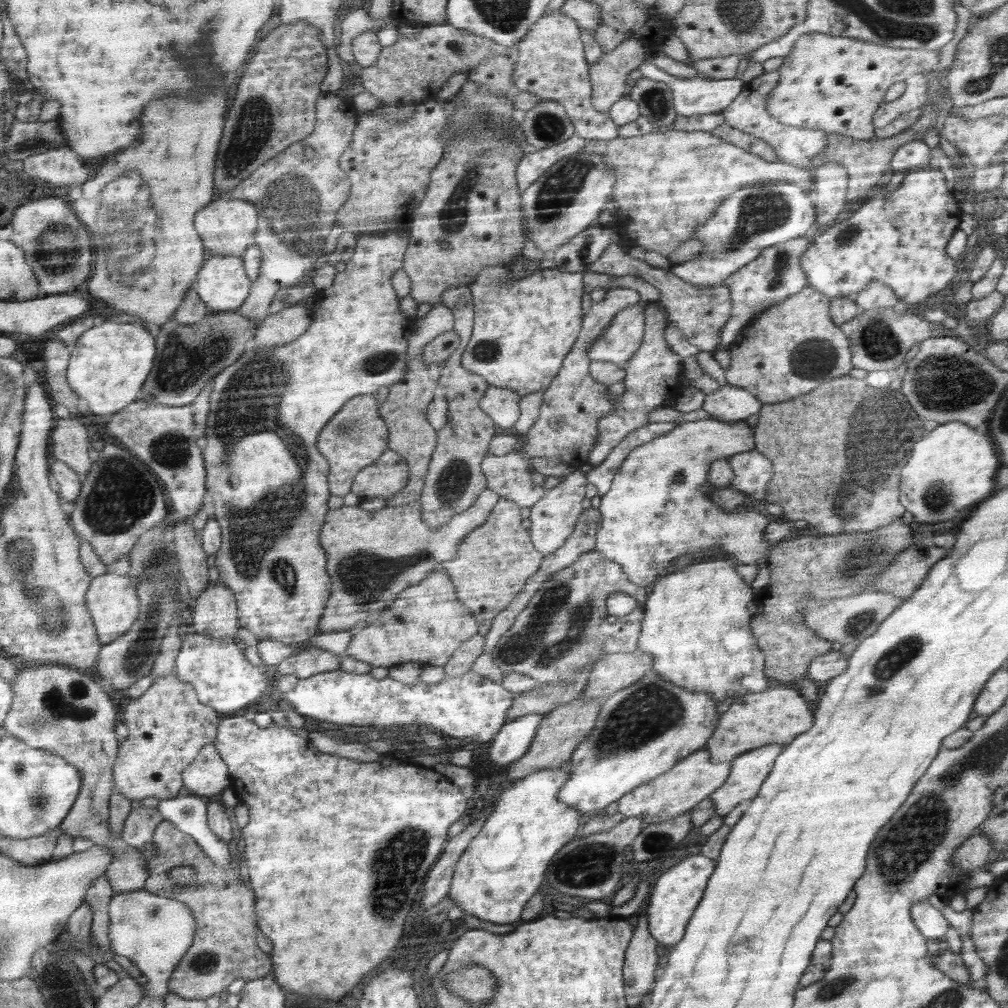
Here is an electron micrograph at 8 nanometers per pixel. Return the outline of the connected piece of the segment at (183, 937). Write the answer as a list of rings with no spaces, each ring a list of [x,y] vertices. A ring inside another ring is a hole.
[[[146,888],[120,893],[110,905],[112,927],[110,936],[118,955],[128,956],[150,978],[145,998],[166,998],[170,994],[170,979],[186,958],[197,938],[198,920],[190,906],[178,900],[159,896]]]

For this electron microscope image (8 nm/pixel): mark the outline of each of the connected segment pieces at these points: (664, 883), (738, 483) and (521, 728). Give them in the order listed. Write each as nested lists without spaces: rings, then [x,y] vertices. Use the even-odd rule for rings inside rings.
[[[698,853],[683,859],[667,871],[664,870],[656,880],[652,887],[654,892],[647,899],[645,908],[648,913],[650,935],[667,949],[681,942],[693,912],[704,899],[708,879],[716,867],[716,860]]]
[[[755,448],[728,457],[734,472],[731,486],[754,500],[766,500],[770,480],[773,480],[774,462]]]
[[[529,714],[510,720],[491,741],[490,760],[498,768],[508,768],[530,752],[544,714]]]

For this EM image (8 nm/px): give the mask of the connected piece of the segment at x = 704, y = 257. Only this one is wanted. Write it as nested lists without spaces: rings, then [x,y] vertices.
[[[756,183],[732,193],[717,209],[714,219],[706,220],[692,234],[702,241],[702,252],[692,260],[672,266],[671,274],[697,287],[720,286],[728,276],[752,263],[768,247],[808,234],[808,228],[816,223],[812,198],[808,198],[796,183]]]

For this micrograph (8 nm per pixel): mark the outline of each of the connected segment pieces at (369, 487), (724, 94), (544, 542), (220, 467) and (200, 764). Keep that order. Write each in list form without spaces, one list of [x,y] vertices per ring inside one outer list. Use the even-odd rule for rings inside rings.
[[[386,450],[380,459],[358,472],[352,491],[362,500],[384,497],[386,500],[408,483],[408,464],[403,456]]]
[[[646,59],[637,69],[642,72],[643,77],[665,82],[670,87],[673,94],[674,110],[676,110],[677,116],[680,117],[710,116],[714,113],[720,113],[742,92],[744,86],[742,79],[736,77],[724,80],[702,76],[698,78],[675,77]]]
[[[576,470],[564,478],[560,477],[560,480],[557,486],[547,489],[541,500],[538,500],[538,503],[531,507],[529,516],[533,544],[544,557],[552,555],[553,552],[565,546],[566,539],[573,534],[577,520],[584,510],[582,500],[585,497],[586,485],[589,483],[584,477],[584,473]]]
[[[401,229],[400,231],[390,232],[383,236],[361,235],[357,238],[354,254],[345,262],[346,268],[343,272],[337,273],[334,276],[331,287],[322,289],[318,296],[318,305],[312,310],[313,318],[310,321],[308,330],[298,336],[294,342],[284,344],[280,348],[272,348],[272,350],[248,350],[238,358],[236,364],[232,364],[230,368],[226,368],[216,377],[216,385],[214,385],[214,393],[212,393],[212,409],[210,409],[210,420],[208,423],[207,432],[207,447],[205,448],[205,459],[207,462],[207,488],[209,495],[213,497],[215,506],[215,518],[220,522],[223,528],[223,545],[220,551],[217,552],[216,566],[220,572],[220,581],[224,582],[224,586],[234,590],[238,601],[238,617],[239,624],[250,631],[262,641],[271,639],[273,642],[278,642],[284,645],[297,648],[297,652],[293,656],[288,656],[282,662],[277,664],[277,670],[271,671],[274,676],[285,676],[293,674],[298,679],[308,679],[310,676],[315,676],[322,672],[336,670],[340,667],[340,662],[343,657],[337,656],[328,650],[306,646],[308,641],[314,636],[317,636],[318,624],[321,617],[326,612],[326,606],[329,602],[329,596],[332,594],[333,582],[328,573],[328,565],[326,564],[325,547],[321,544],[321,530],[325,526],[326,515],[328,513],[328,505],[330,494],[328,494],[328,473],[330,466],[318,452],[316,443],[318,435],[322,428],[325,428],[327,422],[342,410],[345,403],[358,394],[376,393],[380,387],[392,386],[398,383],[400,379],[404,379],[406,373],[406,355],[409,350],[409,338],[415,331],[417,325],[414,326],[414,320],[410,320],[400,308],[400,299],[396,295],[396,291],[391,284],[391,278],[396,270],[404,267],[405,252],[409,246],[409,231]]]
[[[210,743],[198,754],[194,763],[183,774],[188,793],[209,799],[224,793],[233,784],[229,765],[224,761],[216,743]]]

